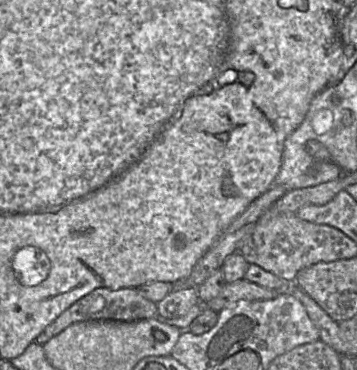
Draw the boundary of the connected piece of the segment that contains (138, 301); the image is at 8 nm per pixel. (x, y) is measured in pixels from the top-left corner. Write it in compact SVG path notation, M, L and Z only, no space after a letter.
M98 288L82 297L66 309L58 318L48 325L35 339L35 343L40 345L48 342L68 326L87 320L116 320L124 322L134 322L143 319L156 318L158 316L157 304L143 297L135 288L121 288L111 290L108 288Z

